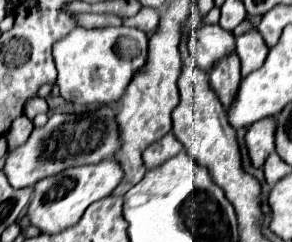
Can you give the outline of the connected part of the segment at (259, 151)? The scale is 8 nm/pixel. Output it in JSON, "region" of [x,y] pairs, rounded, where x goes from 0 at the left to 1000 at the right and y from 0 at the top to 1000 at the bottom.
{"region":[[[938,488],[877,504],[842,545],[842,620],[870,694],[890,694],[918,636],[938,620]]]}

